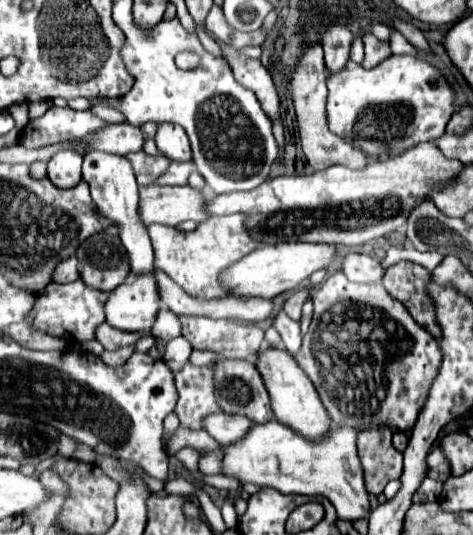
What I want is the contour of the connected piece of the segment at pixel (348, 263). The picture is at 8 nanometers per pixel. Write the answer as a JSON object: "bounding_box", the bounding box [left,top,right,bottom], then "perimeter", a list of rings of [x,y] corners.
{"bounding_box":[342,253,384,283],"perimeter":[[[348,253],[342,261],[342,271],[350,281],[356,283],[378,283],[384,275],[380,261],[362,253]]]}

